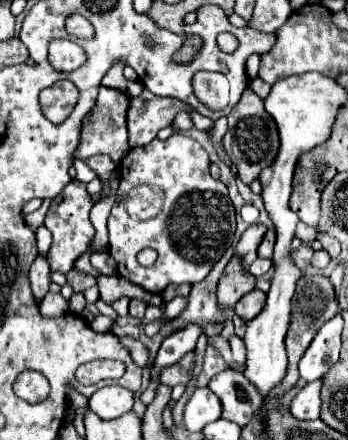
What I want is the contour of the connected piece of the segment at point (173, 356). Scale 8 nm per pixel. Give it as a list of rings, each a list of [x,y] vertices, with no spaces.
[[[190,324],[190,326],[186,326],[184,330],[174,332],[172,336],[168,336],[168,338],[162,342],[162,346],[160,346],[160,350],[158,350],[158,356],[156,356],[156,360],[154,360],[154,366],[152,366],[152,384],[144,390],[144,394],[141,394],[140,397],[146,406],[154,400],[156,388],[160,386],[160,370],[176,364],[182,356],[186,356],[188,352],[192,352],[200,334],[202,334],[202,328]]]

